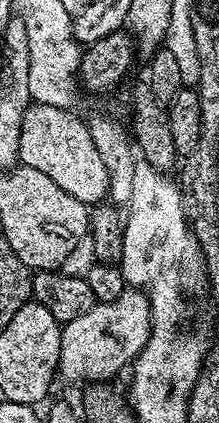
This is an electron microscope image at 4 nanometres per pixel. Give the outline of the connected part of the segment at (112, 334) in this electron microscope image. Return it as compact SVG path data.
M135 287L124 288L121 295L113 301L96 304L88 313L77 319L66 322L62 326L61 355L59 356L58 376L67 381L87 381L90 377L107 379L115 377L123 368L130 366L147 343L147 335L151 332L151 310L149 300L142 290Z

